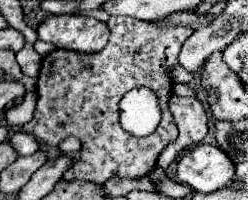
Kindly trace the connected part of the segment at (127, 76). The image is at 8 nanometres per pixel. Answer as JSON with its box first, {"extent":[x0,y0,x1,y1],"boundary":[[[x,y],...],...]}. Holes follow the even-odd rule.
{"extent":[22,16,192,184],"boundary":[[[116,16],[108,20],[110,40],[106,48],[92,56],[80,56],[68,50],[54,50],[42,58],[36,94],[38,106],[34,118],[22,126],[22,132],[40,140],[46,148],[58,148],[62,140],[74,136],[82,142],[76,162],[66,170],[64,180],[88,180],[104,184],[112,176],[144,178],[148,176],[160,152],[176,140],[178,128],[168,108],[172,96],[172,68],[178,52],[192,28],[156,28],[152,22],[130,16]],[[134,86],[152,88],[162,104],[162,122],[150,136],[134,136],[120,126],[118,102]]]}

